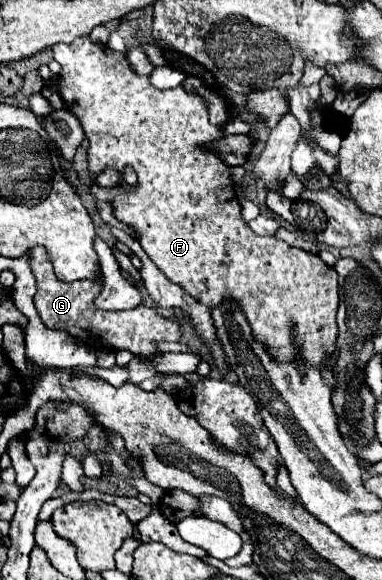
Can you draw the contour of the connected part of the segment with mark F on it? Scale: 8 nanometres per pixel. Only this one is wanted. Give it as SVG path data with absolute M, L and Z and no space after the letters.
M88 35L84 37L78 37L74 43L60 43L56 47L52 47L54 51L54 59L62 65L62 71L58 75L58 93L60 97L64 99L66 103L66 109L70 109L82 123L84 131L86 131L86 137L90 141L90 149L88 149L88 161L90 161L90 177L94 179L104 167L112 167L116 171L122 173L124 165L130 165L136 173L138 173L138 185L136 185L136 193L134 195L128 195L128 197L116 197L114 199L114 215L132 225L136 229L136 233L140 235L140 245L144 247L144 251L150 255L150 259L158 265L158 269L176 285L180 285L184 289L186 295L194 297L196 301L200 301L202 305L216 309L220 305L224 305L226 301L234 303L248 319L248 325L252 327L252 335L256 335L256 339L260 339L260 343L266 343L264 349L266 351L272 351L272 359L276 359L276 363L288 363L288 359L292 359L292 341L290 341L290 329L296 327L296 343L300 343L300 351L304 351L304 359L308 359L308 363L312 363L312 367L320 367L320 371L326 371L326 361L328 361L328 355L332 355L332 349L334 349L334 341L336 341L336 309L338 309L338 275L332 267L328 267L318 255L314 253L308 253L304 249L298 249L298 247L290 247L288 243L284 241L278 241L276 237L260 237L256 235L254 231L250 231L248 223L242 219L240 215L240 203L236 199L236 191L234 191L234 183L230 179L230 167L224 165L216 153L212 151L206 151L202 149L206 143L212 143L216 139L220 139L220 133L222 133L222 127L218 125L210 125L208 121L208 111L206 111L206 105L204 105L204 99L200 95L194 95L190 91L184 91L182 85L178 85L176 89L168 89L168 91L158 91L150 85L148 77L138 77L132 67L128 65L126 61L126 55L124 53L116 53L112 51L108 45L102 45L102 43L94 43L88 39Z

